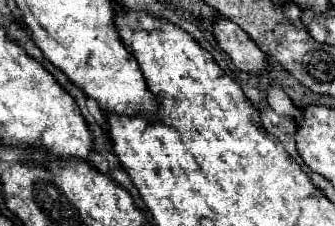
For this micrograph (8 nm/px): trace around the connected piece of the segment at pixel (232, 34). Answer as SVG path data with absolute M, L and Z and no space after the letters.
M217 17L213 21L213 33L219 47L231 57L231 61L245 73L263 73L265 71L265 53L255 45L255 41L237 27L231 19Z

